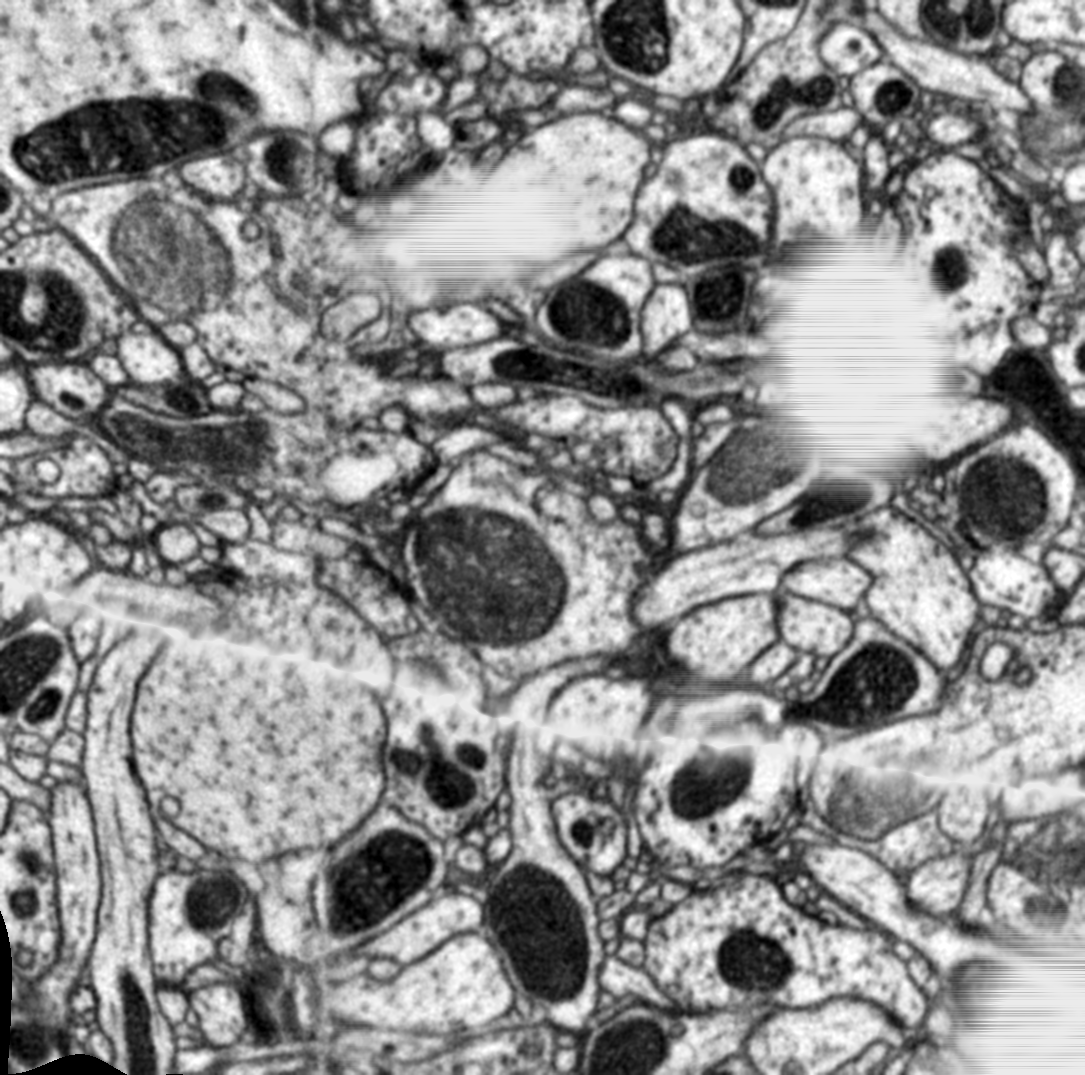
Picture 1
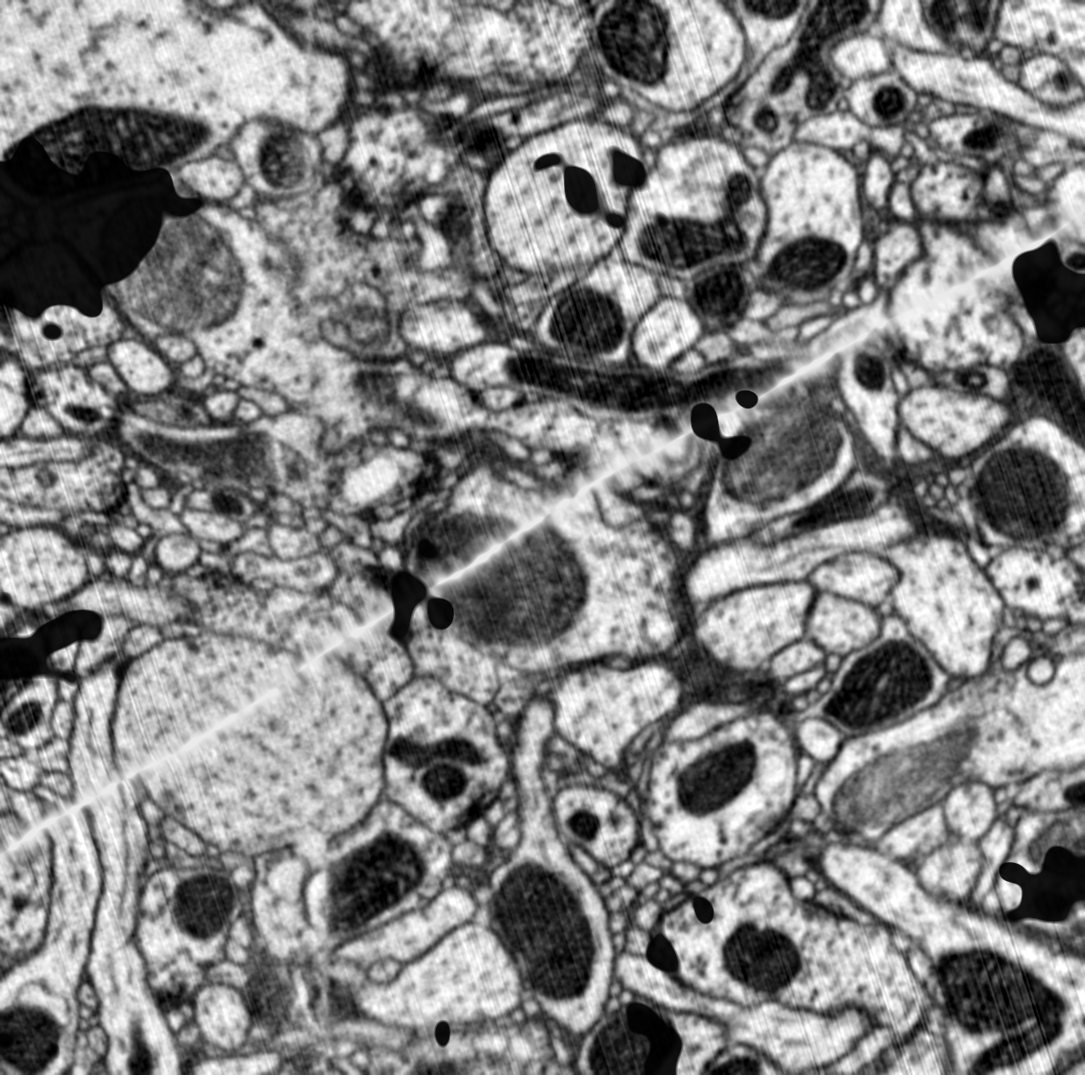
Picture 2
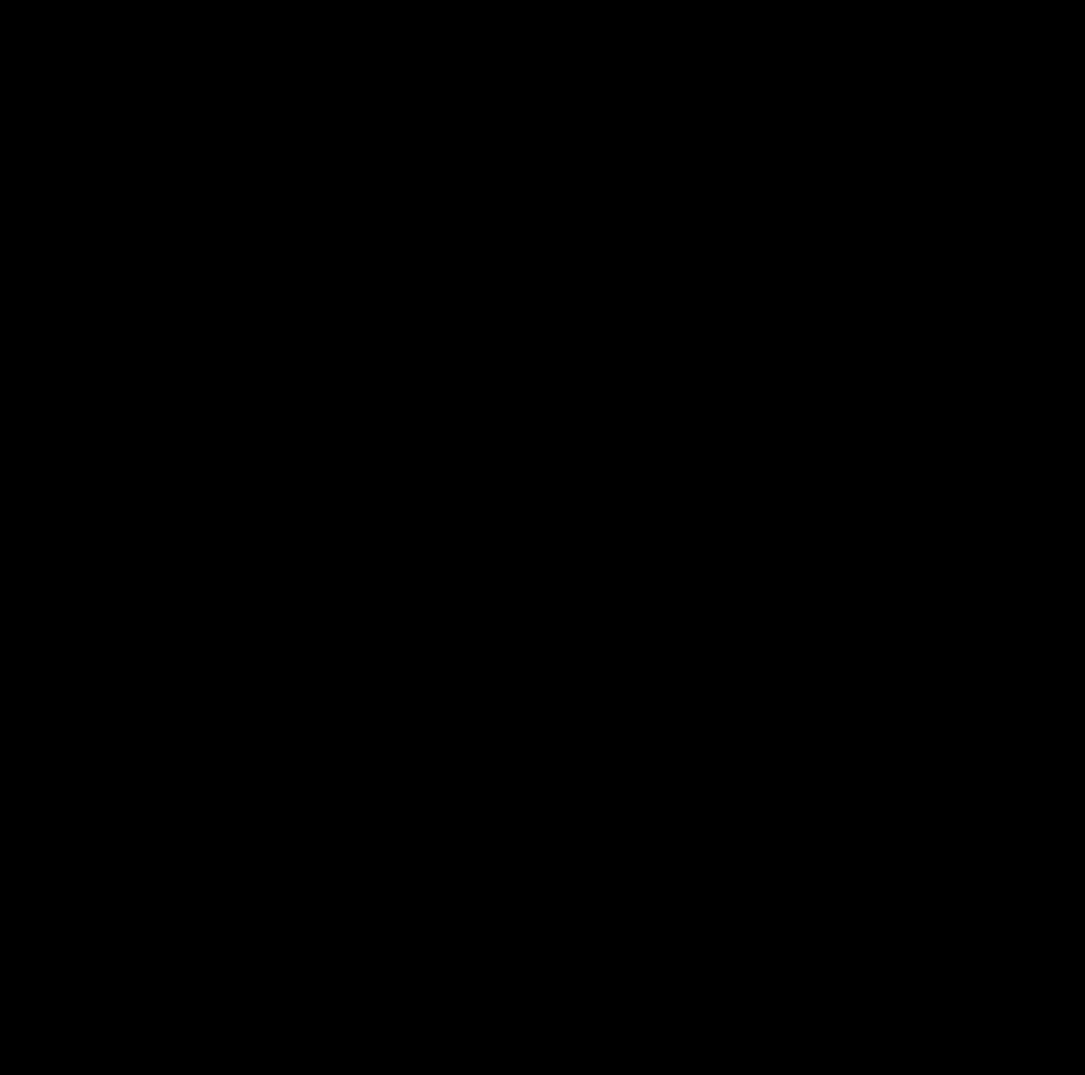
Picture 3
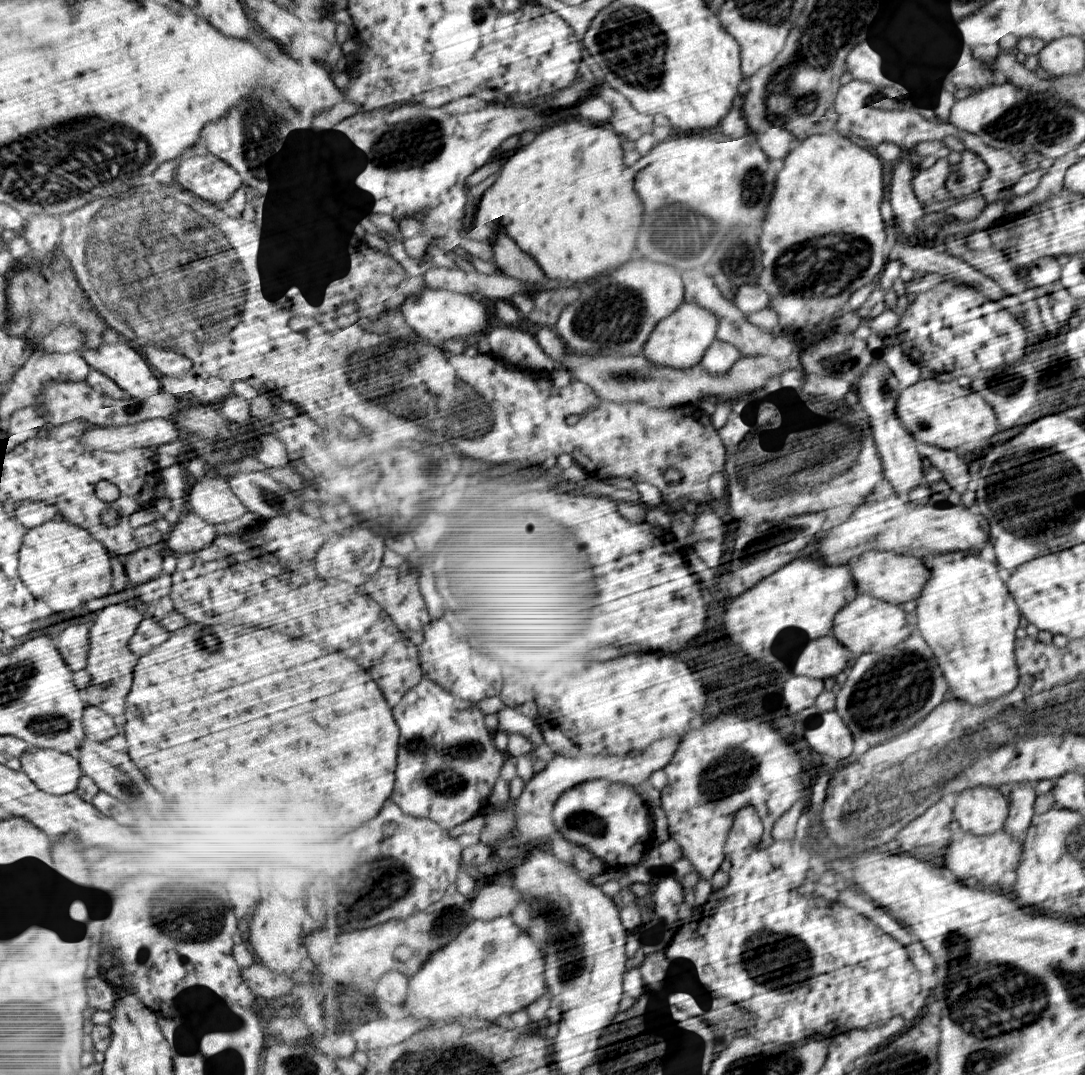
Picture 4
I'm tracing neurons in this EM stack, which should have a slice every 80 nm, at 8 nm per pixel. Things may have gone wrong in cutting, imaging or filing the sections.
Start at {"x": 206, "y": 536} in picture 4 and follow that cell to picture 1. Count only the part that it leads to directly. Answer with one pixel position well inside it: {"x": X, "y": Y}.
{"x": 175, "y": 544}

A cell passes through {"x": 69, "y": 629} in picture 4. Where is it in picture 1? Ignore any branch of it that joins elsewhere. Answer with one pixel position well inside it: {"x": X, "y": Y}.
{"x": 84, "y": 634}

